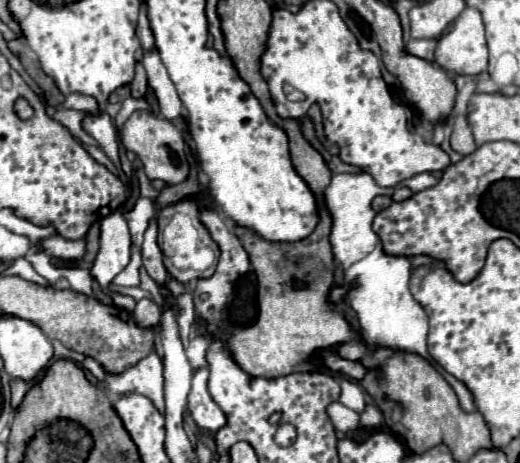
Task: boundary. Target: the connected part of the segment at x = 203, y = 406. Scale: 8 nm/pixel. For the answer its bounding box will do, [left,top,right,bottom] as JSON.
[187,368,227,434]

